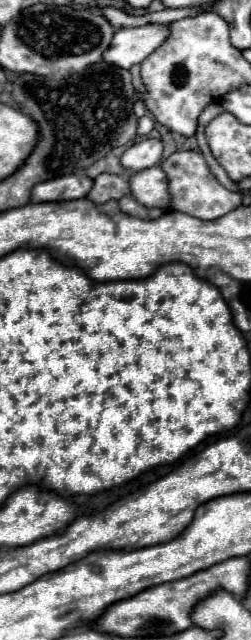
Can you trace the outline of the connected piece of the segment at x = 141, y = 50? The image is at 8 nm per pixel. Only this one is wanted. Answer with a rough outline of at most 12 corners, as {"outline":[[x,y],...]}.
{"outline":[[169,24],[119,28],[103,60],[141,64],[169,38]]}

